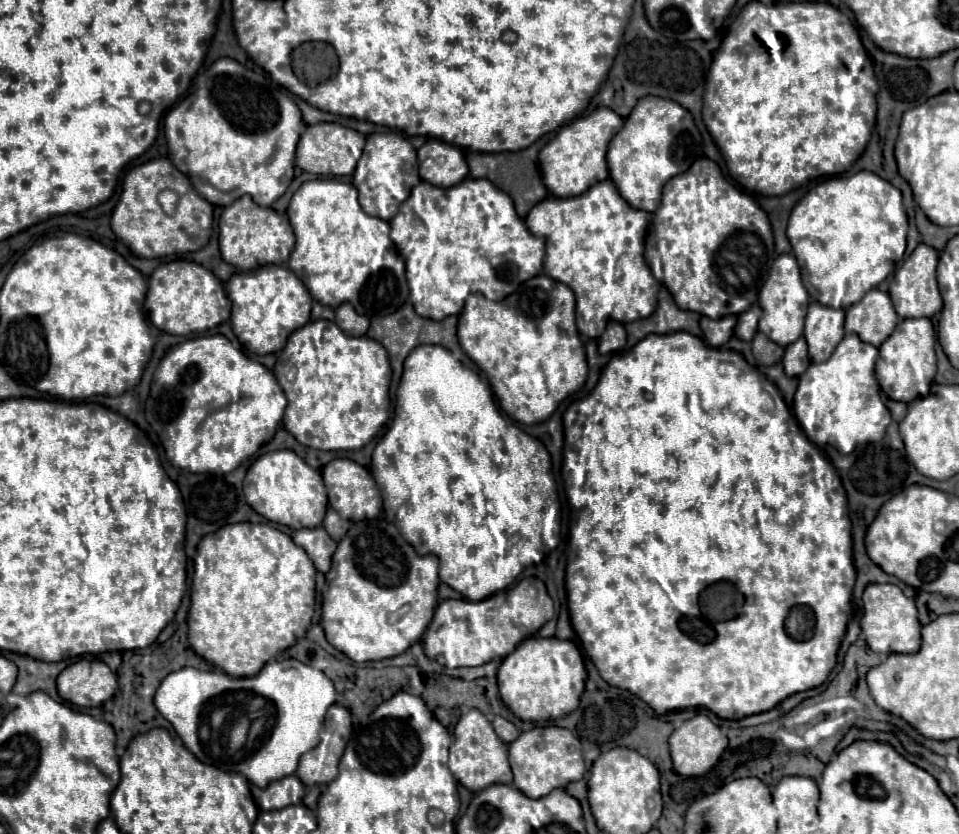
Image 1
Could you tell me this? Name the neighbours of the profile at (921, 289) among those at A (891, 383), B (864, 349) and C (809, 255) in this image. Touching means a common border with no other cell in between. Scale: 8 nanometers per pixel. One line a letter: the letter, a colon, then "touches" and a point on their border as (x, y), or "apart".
A: touches (915, 317)
B: apart
C: touches (896, 268)

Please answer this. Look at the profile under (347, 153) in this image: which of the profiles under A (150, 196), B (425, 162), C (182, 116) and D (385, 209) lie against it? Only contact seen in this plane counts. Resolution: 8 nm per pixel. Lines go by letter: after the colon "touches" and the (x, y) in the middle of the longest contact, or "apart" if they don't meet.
A: apart
B: apart
C: touches (297, 143)
D: touches (360, 156)

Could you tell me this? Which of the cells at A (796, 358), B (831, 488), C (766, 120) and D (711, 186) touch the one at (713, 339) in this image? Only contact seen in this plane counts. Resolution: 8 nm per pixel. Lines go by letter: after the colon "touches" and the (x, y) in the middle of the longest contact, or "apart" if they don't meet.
A: apart
B: touches (710, 344)
C: apart
D: touches (718, 318)

